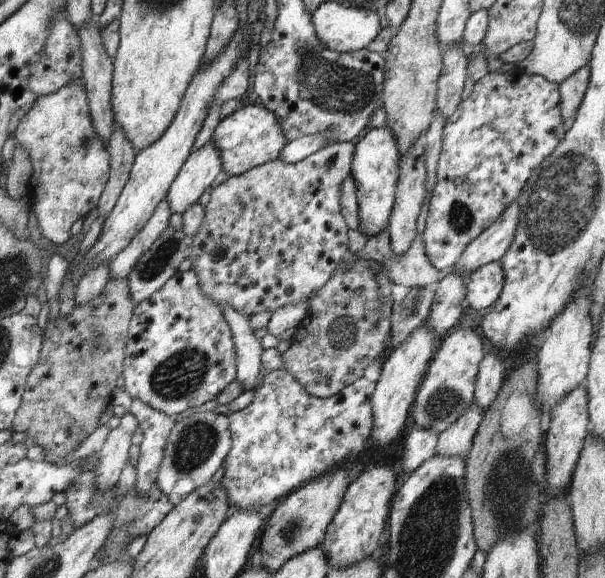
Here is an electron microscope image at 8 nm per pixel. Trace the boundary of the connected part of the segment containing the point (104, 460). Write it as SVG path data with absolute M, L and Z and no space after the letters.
M126 413L121 419L120 426L110 431L102 449L96 452L94 484L100 493L112 491L117 486L122 469L128 464L130 438L139 426L132 413Z

